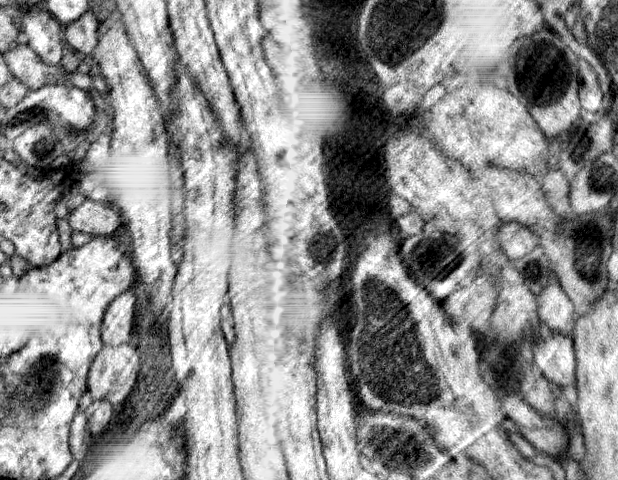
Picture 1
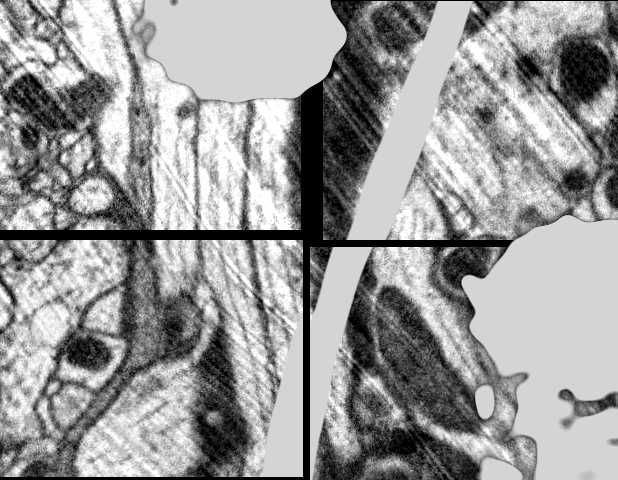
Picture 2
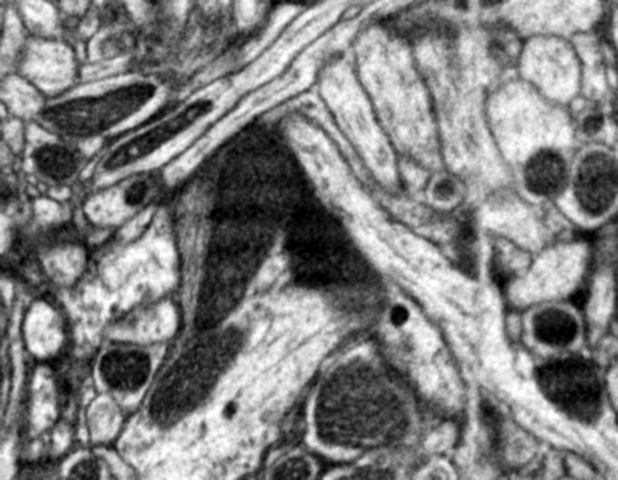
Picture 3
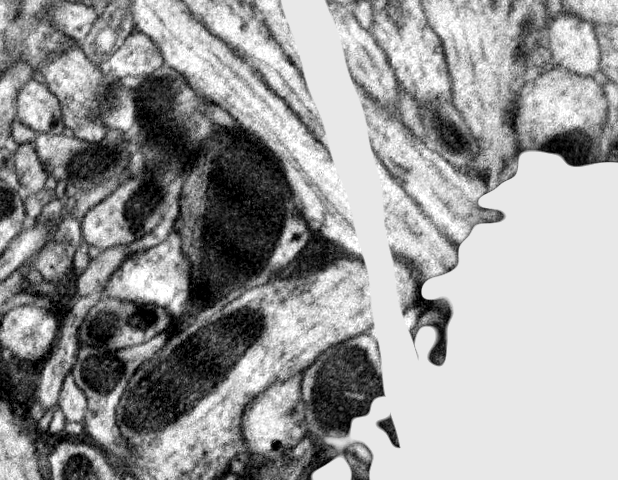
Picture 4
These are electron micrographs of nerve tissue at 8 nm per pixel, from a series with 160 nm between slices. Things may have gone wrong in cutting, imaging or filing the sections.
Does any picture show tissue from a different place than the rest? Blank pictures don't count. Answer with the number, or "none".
none

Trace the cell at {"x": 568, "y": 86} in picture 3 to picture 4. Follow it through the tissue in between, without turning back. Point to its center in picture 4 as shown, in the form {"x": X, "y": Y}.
{"x": 575, "y": 40}

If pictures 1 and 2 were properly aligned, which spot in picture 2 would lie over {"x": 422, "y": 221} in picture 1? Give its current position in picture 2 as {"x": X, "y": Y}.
{"x": 462, "y": 232}

